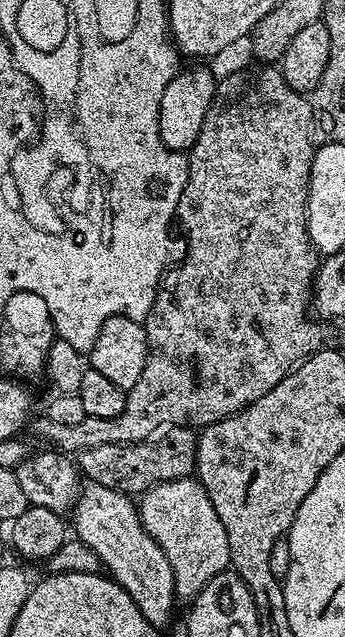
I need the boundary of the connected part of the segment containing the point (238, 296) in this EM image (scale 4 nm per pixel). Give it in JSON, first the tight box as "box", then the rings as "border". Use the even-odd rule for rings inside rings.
{"box":[33,65,323,453],"border":[[[254,65],[251,71],[234,71],[231,75],[226,75],[223,79],[221,76],[217,80],[214,88],[214,100],[210,103],[208,113],[204,117],[204,125],[188,152],[188,181],[184,185],[184,193],[180,193],[178,202],[176,223],[177,226],[182,226],[182,231],[186,234],[186,256],[183,257],[179,267],[171,266],[163,274],[152,309],[146,314],[144,320],[150,346],[144,373],[140,373],[140,381],[136,381],[136,385],[132,385],[126,391],[124,413],[120,413],[116,417],[105,419],[88,415],[84,421],[79,421],[76,425],[59,425],[56,421],[45,417],[39,417],[38,420],[35,418],[33,420],[33,423],[35,422],[34,431],[46,442],[43,444],[63,453],[71,453],[70,451],[81,453],[88,449],[96,449],[96,445],[120,447],[123,443],[144,443],[155,438],[165,427],[188,427],[191,429],[208,427],[211,423],[235,415],[237,411],[243,411],[252,401],[264,397],[264,393],[268,393],[268,389],[280,385],[280,381],[284,381],[286,374],[294,370],[298,364],[303,363],[309,355],[323,350],[322,327],[310,320],[314,276],[318,274],[320,262],[320,252],[312,245],[306,224],[306,206],[310,196],[310,174],[316,150],[315,136],[312,134],[313,127],[314,114],[310,108],[309,98],[301,91],[293,91],[284,81],[281,70],[275,69],[273,66]]]}

